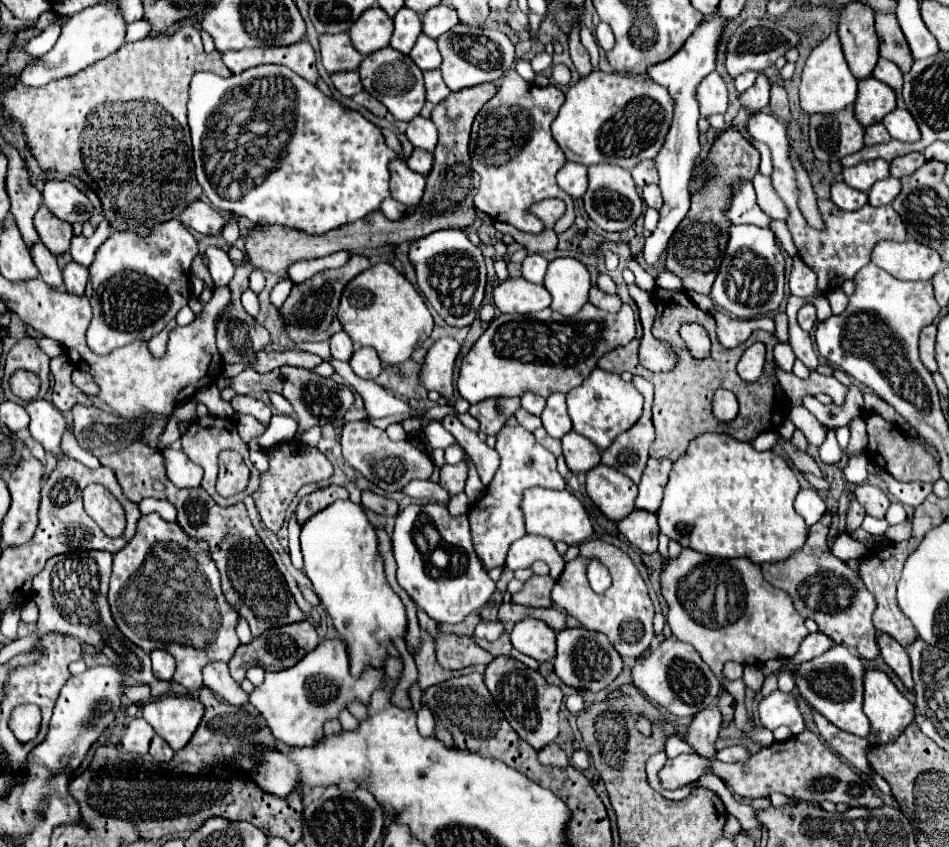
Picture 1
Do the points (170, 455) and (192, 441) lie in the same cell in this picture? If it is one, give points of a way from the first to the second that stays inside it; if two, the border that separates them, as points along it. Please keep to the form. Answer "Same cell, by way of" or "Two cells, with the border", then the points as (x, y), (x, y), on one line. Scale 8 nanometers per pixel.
Two cells, with the border (182, 449), (195, 464), (203, 468), (204, 476), (201, 487)

